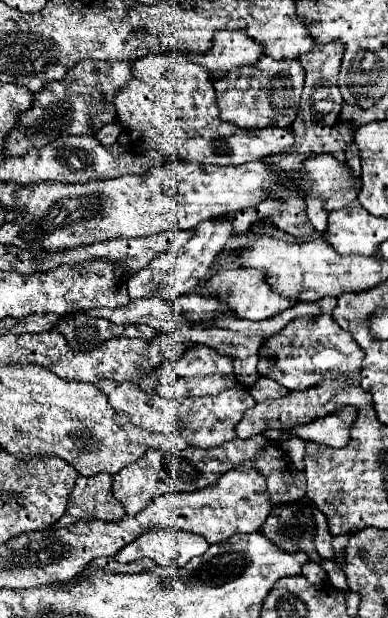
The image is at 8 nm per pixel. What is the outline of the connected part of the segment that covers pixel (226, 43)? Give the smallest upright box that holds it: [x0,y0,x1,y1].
[184,31,264,81]

